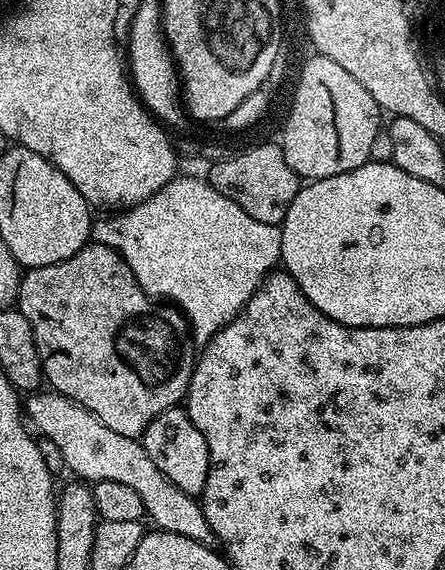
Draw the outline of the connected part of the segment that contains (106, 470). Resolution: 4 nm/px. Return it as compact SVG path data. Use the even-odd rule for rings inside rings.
M37 390L27 397L27 419L31 423L33 420L40 427L41 433L39 435L43 439L54 442L54 446L58 446L58 451L62 453L64 467L69 473L72 471L76 475L73 477L92 484L122 482L125 486L134 486L138 498L142 498L144 503L147 519L149 521L152 519L156 523L153 525L159 531L182 534L186 538L194 538L194 542L202 542L203 544L208 544L213 539L210 522L206 522L206 514L201 501L197 497L178 490L178 486L174 486L174 482L170 482L170 478L166 478L166 474L162 474L162 470L158 470L158 466L154 466L154 462L150 462L150 454L146 454L143 443L137 437L117 434L115 430L110 430L110 426L98 422L98 418L94 418L94 414L90 414L90 410L86 410L78 402L66 398L61 392L55 390L44 391Z

